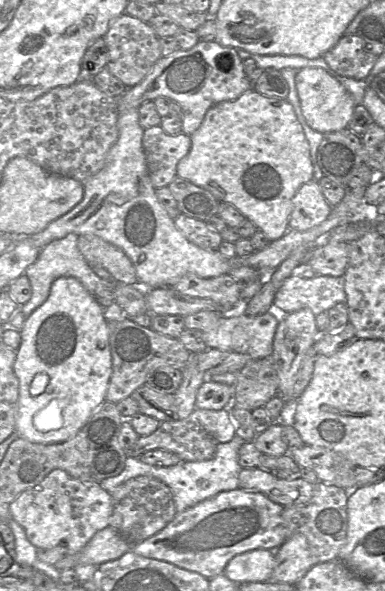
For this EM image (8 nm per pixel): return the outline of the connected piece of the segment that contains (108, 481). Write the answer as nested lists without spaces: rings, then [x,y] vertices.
[[[235,435],[230,442],[218,443],[215,456],[210,460],[181,461],[170,467],[155,467],[142,462],[139,458],[127,457],[125,467],[119,475],[106,478],[99,484],[104,490],[111,493],[117,486],[132,478],[138,476],[154,477],[171,489],[176,512],[180,513],[220,492],[240,488],[238,476],[242,467],[238,463],[238,452],[244,442],[242,438]]]

